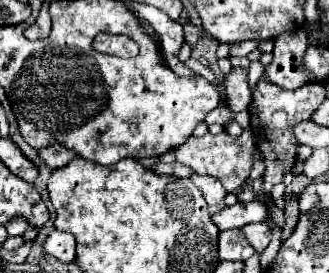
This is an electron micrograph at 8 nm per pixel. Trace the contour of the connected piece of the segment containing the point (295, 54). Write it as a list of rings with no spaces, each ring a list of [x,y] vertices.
[[[304,28],[274,38],[274,52],[272,52],[274,62],[264,70],[270,82],[286,90],[296,90],[308,84],[310,72],[302,66],[306,48],[308,48],[308,32]]]

